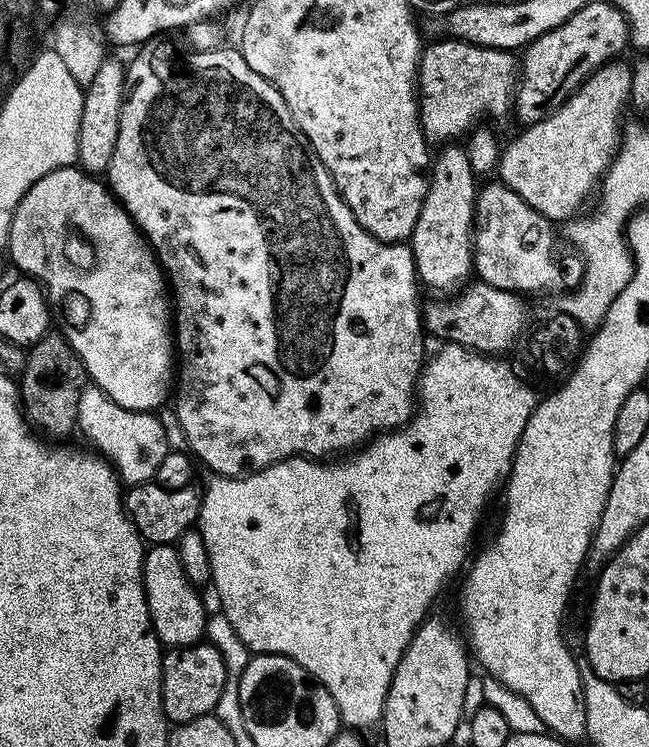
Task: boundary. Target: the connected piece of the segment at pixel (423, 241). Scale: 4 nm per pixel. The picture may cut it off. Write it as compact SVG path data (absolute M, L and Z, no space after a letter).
M444 146L437 152L440 153L437 156L435 153L430 164L428 193L412 231L410 247L412 257L416 260L416 274L421 285L429 284L432 288L456 290L469 279L467 276L471 277L474 272L472 233L478 177L471 169L470 158L463 147Z

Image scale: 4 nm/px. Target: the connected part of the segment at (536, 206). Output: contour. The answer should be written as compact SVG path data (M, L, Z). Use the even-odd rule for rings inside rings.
M609 61L593 72L580 85L579 90L568 97L562 107L522 131L507 147L501 149L497 164L499 181L514 190L528 206L553 222L567 221L580 211L586 197L597 189L603 175L616 155L622 136L622 108L627 106L632 95L632 70L622 61Z

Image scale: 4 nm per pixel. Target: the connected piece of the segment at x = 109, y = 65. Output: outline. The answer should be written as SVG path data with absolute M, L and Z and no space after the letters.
M108 56L100 65L92 82L84 88L77 161L89 175L98 176L107 171L118 138L118 130L121 129L121 106L126 98L126 85L125 63Z

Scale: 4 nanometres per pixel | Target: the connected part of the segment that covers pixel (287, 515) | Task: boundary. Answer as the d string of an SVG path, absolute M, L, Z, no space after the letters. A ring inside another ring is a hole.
M445 343L444 349L436 357L429 359L422 369L418 381L418 420L416 436L424 443L426 451L432 455L432 464L408 440L408 428L397 427L389 436L377 435L369 439L359 449L353 460L345 464L320 464L319 459L306 456L290 456L287 460L278 460L274 464L265 464L259 470L249 471L238 476L216 476L208 484L208 490L202 494L198 531L205 540L209 552L211 587L216 587L216 596L220 599L219 611L233 626L233 633L253 653L273 652L279 656L289 656L295 664L301 664L308 675L318 684L322 684L334 698L340 711L340 719L349 729L368 728L384 715L384 703L390 682L396 673L402 654L408 649L412 635L424 623L429 615L428 607L432 599L440 592L444 584L444 548L442 544L468 544L476 532L476 523L480 520L480 511L484 503L492 496L496 487L505 483L512 471L512 462L520 436L528 425L532 411L538 403L538 393L529 391L528 385L516 376L511 363L503 364L500 358L493 358L483 352L475 352L460 344ZM438 516L438 532L432 533Z

